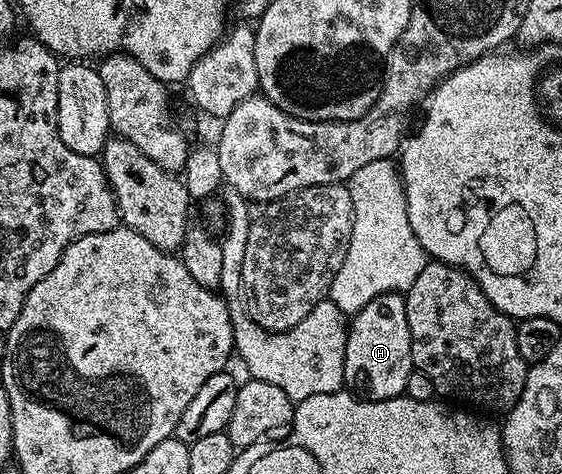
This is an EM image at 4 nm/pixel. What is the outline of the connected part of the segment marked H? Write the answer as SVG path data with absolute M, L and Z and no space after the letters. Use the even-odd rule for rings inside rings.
M403 293L378 296L374 300L370 300L370 304L366 304L366 308L351 315L346 340L344 381L359 397L368 398L372 402L401 397L406 388L406 380L410 380L413 369L410 324L406 324L406 304Z

